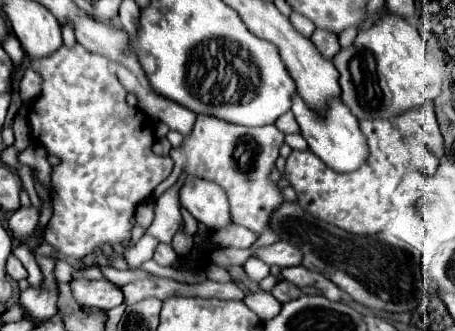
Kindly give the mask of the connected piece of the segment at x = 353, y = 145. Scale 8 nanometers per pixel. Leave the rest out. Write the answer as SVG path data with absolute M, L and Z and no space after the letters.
M295 96L293 98L293 106L291 112L295 114L299 126L301 126L301 134L309 144L309 150L315 152L329 168L333 168L335 172L353 172L355 168L363 166L367 162L369 156L369 144L365 134L361 132L359 126L359 118L351 114L351 110L347 108L347 104L343 104L341 100L331 100L329 110L325 116L315 116L305 102Z

